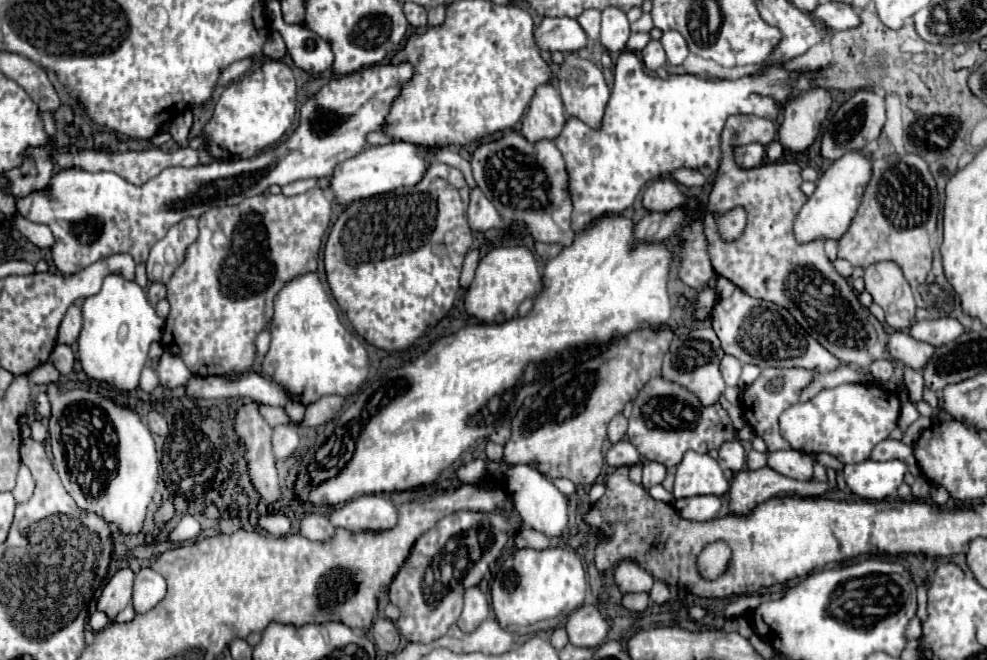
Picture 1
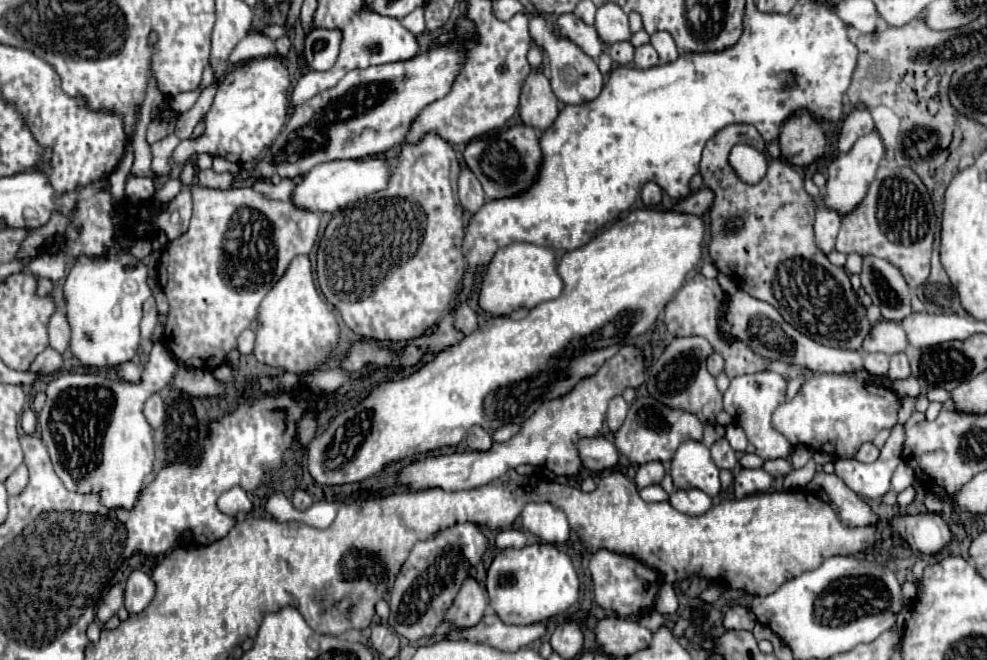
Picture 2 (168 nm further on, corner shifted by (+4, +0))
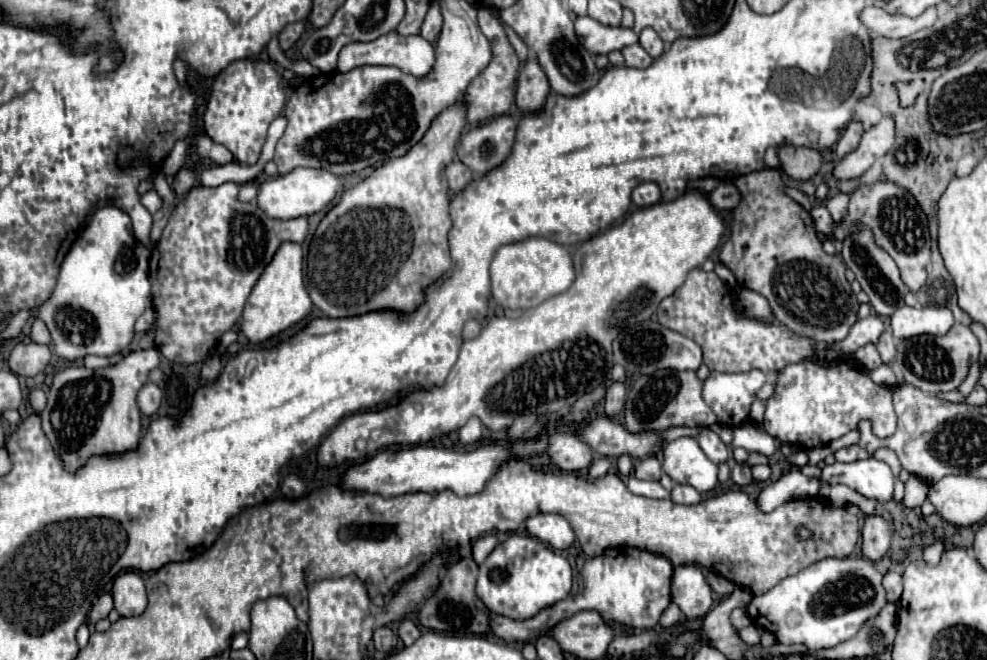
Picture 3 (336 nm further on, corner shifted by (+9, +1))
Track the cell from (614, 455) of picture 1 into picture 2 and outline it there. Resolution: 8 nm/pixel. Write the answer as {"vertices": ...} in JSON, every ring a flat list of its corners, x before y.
{"vertices":[[604,436,582,438,582,440,578,440,576,448,578,448,578,456,582,460,582,468,586,468,586,470,602,472,606,468,616,466,616,462,618,462,618,450]]}

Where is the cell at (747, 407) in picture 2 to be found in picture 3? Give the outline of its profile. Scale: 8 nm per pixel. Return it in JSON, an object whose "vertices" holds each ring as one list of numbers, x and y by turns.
{"vertices":[[713,371,703,385,703,399,711,405,717,421,727,427,751,423,749,409,759,389,767,383,763,371,717,373]]}

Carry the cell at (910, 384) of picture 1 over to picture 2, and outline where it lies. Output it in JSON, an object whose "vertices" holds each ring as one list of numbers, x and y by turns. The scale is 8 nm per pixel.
{"vertices":[[898,352,898,354,892,354,890,356,890,372,888,372,888,378,890,380,902,380,902,378,908,378,910,376,910,364,908,364,908,358,904,352]]}

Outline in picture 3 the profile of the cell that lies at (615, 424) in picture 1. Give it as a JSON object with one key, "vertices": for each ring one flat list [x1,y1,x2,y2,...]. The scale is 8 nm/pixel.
{"vertices":[[611,383,611,387,607,389,607,397,605,397,605,417,617,417,623,413,625,393,627,389,623,383]]}

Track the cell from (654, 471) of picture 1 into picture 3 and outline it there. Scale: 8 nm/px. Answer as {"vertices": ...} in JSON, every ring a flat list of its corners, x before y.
{"vertices":[[645,457,633,473,637,479,659,479,661,477,661,463,655,457]]}

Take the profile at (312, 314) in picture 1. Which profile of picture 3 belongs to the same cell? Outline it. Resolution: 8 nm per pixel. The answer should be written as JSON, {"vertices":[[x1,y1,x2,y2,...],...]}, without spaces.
{"vertices":[[283,243,279,251,275,253,273,261,265,267,263,275,259,277,257,285,253,287,245,311,243,311,243,323,241,331,251,343,263,343,271,339,273,335,279,335,287,331,289,327,303,321,307,315,311,315,313,303,309,299,309,293,303,285,303,251,297,243]]}

